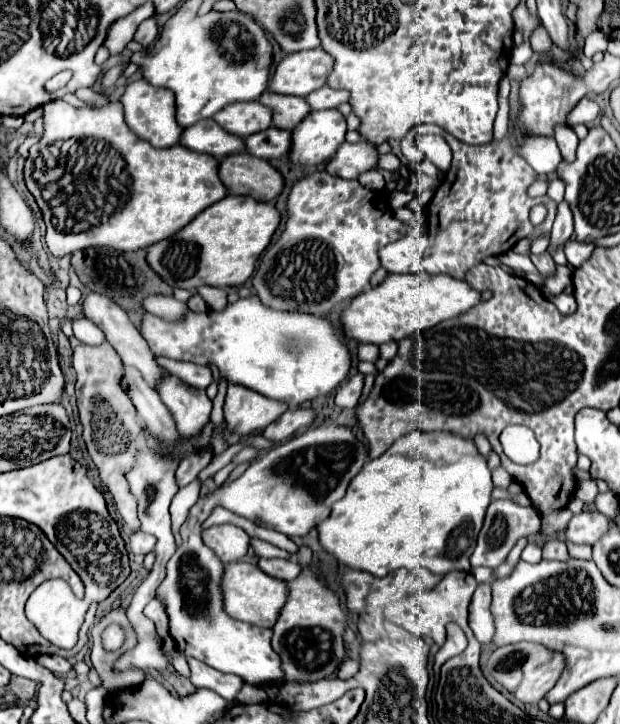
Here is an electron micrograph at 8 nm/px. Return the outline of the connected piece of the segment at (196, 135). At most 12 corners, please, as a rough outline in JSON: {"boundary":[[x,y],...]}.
{"boundary":[[213,120],[185,128],[179,144],[223,158],[245,150]]}

